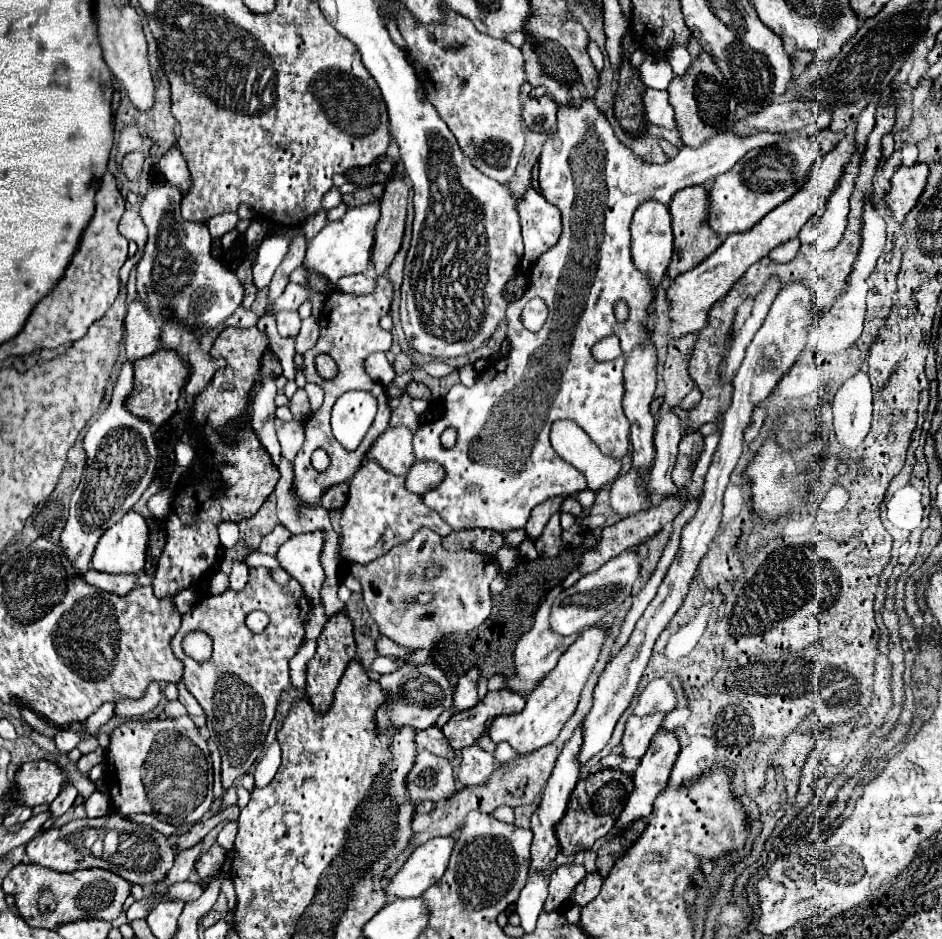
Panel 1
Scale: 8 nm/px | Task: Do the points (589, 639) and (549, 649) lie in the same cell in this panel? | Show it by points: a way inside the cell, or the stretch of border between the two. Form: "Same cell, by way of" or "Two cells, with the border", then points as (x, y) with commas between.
Two cells, with the border (525, 696), (530, 694), (556, 667), (560, 656), (576, 641), (579, 633)

